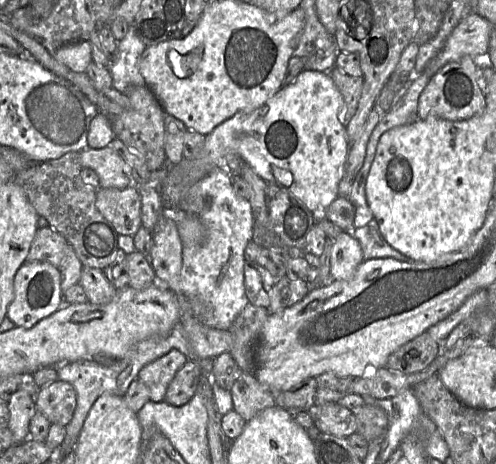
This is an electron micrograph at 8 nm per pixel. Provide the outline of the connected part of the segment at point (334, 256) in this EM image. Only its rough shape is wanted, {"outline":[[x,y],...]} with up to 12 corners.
{"outline":[[343,231],[331,250],[332,278],[351,279],[363,261],[359,241]]}

